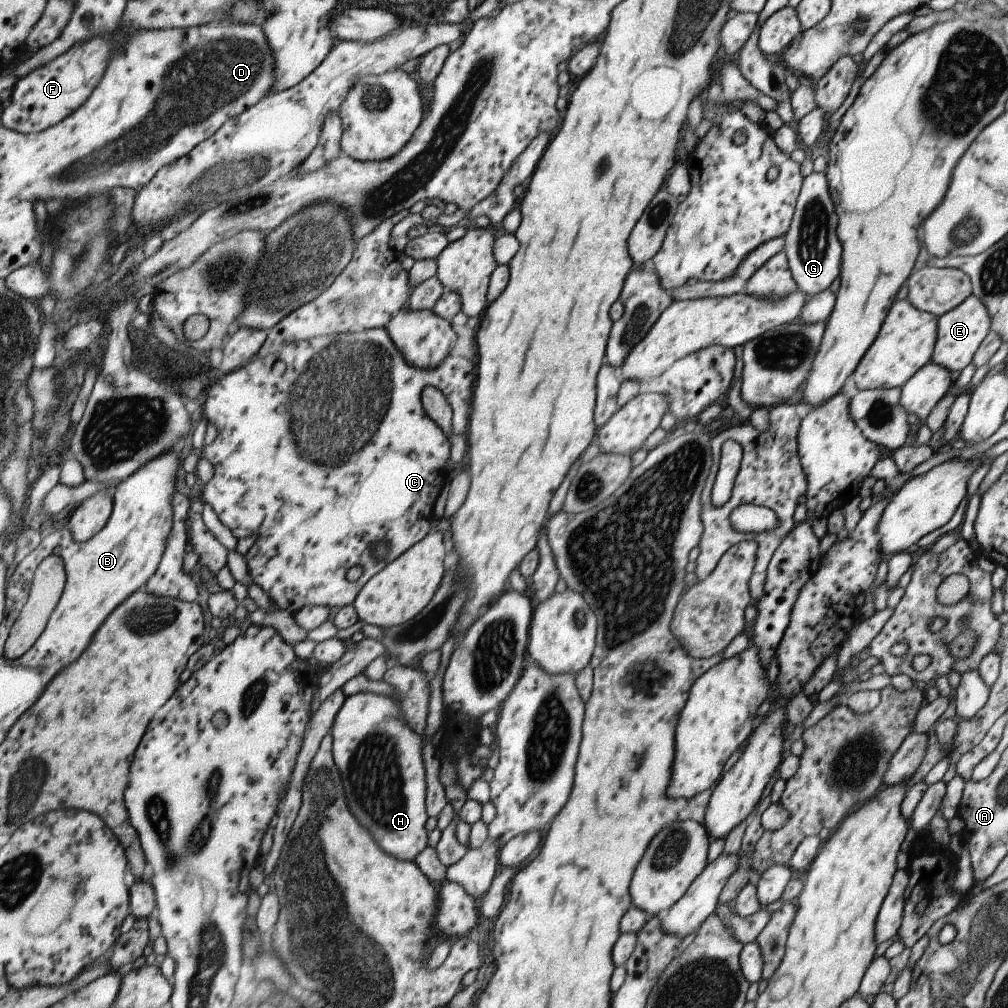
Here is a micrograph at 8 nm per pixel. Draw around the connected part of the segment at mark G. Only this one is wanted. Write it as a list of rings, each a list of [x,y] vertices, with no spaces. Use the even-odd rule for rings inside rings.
[[[812,171],[802,178],[783,250],[798,290],[807,298],[823,292],[839,276],[842,248],[836,237],[837,215],[828,191],[825,173]]]

